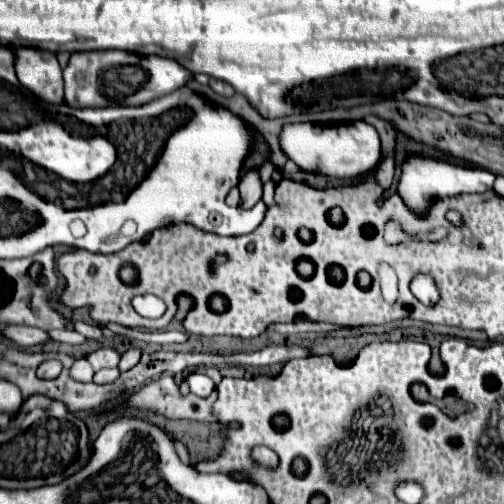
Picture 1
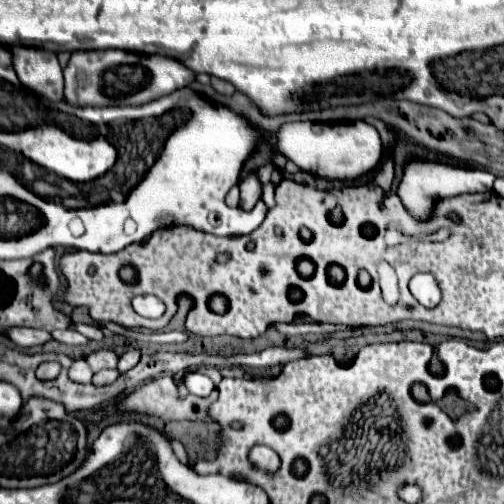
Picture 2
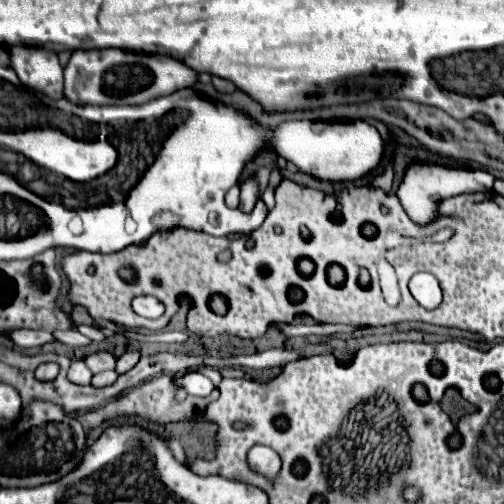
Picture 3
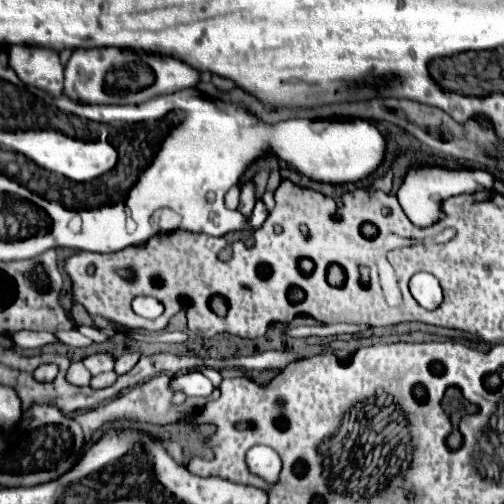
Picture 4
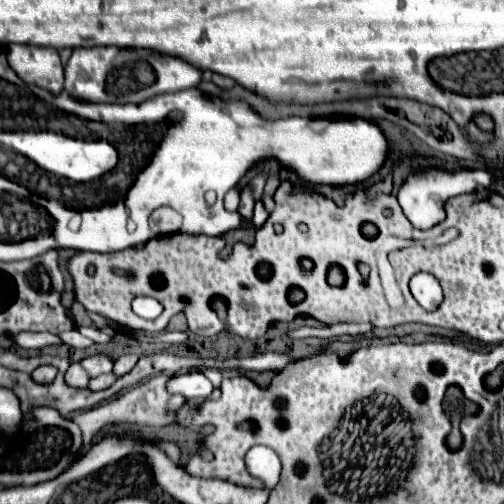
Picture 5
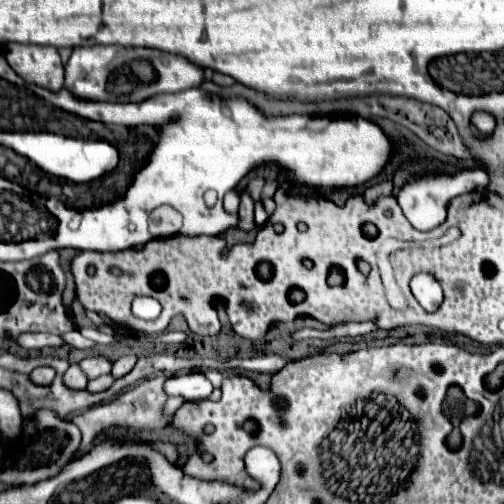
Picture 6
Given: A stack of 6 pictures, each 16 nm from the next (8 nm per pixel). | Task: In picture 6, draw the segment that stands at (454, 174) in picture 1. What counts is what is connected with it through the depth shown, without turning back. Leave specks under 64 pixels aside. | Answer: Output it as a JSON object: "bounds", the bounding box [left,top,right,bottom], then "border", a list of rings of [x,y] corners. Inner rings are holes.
{"bounds":[398,170,490,230],"border":[[[460,170],[456,174],[442,174],[442,172],[430,172],[424,176],[412,176],[398,192],[398,204],[404,212],[404,216],[410,220],[410,224],[418,230],[432,230],[438,224],[446,220],[446,204],[450,198],[458,194],[466,194],[480,190],[490,184],[490,176],[484,170]]]}

